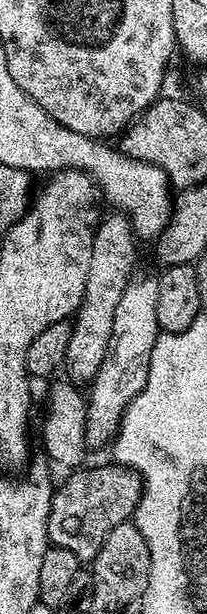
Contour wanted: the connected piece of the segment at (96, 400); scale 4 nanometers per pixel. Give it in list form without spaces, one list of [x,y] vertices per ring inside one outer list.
[[[136,276],[125,286],[124,294],[120,296],[106,354],[90,384],[92,390],[88,392],[85,432],[87,445],[91,449],[98,448],[105,443],[107,445],[113,439],[118,432],[127,405],[147,383],[152,349],[155,348],[155,342],[160,333],[156,320],[158,295],[157,277]]]

